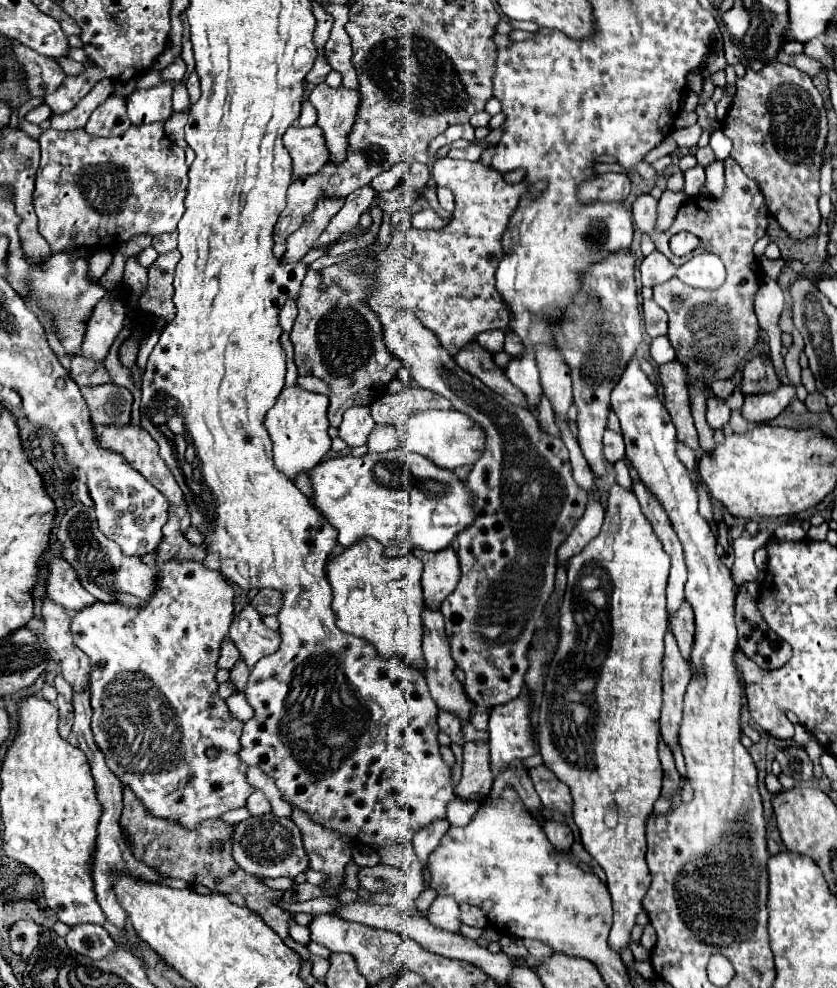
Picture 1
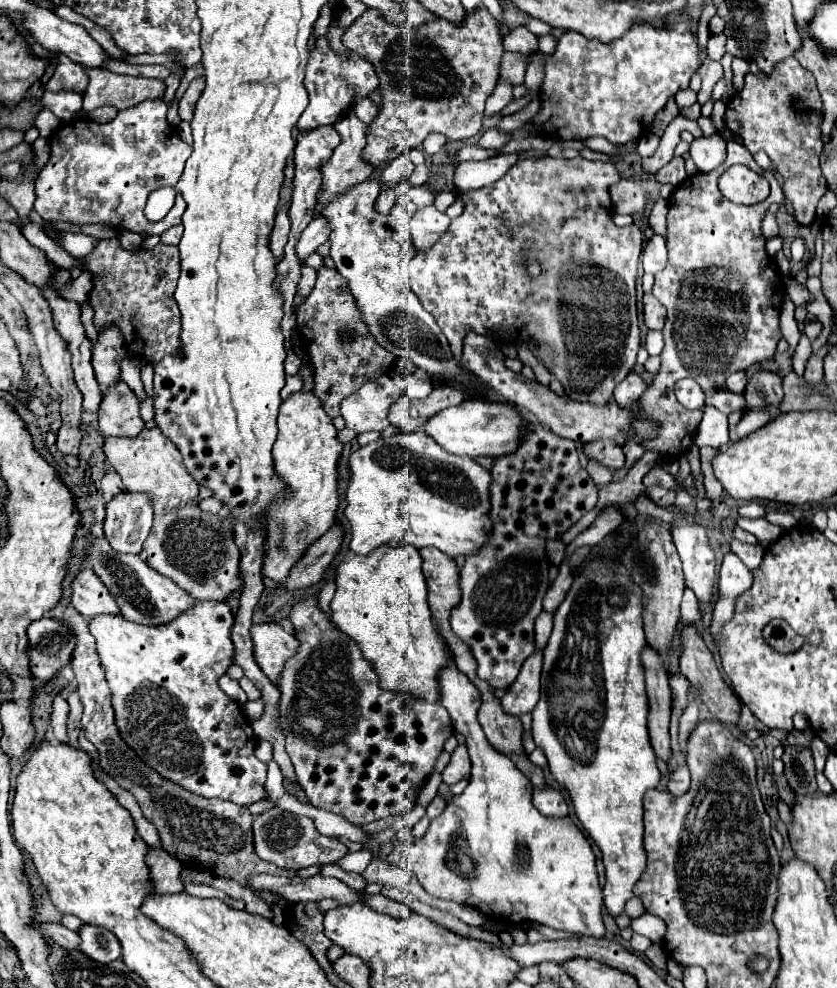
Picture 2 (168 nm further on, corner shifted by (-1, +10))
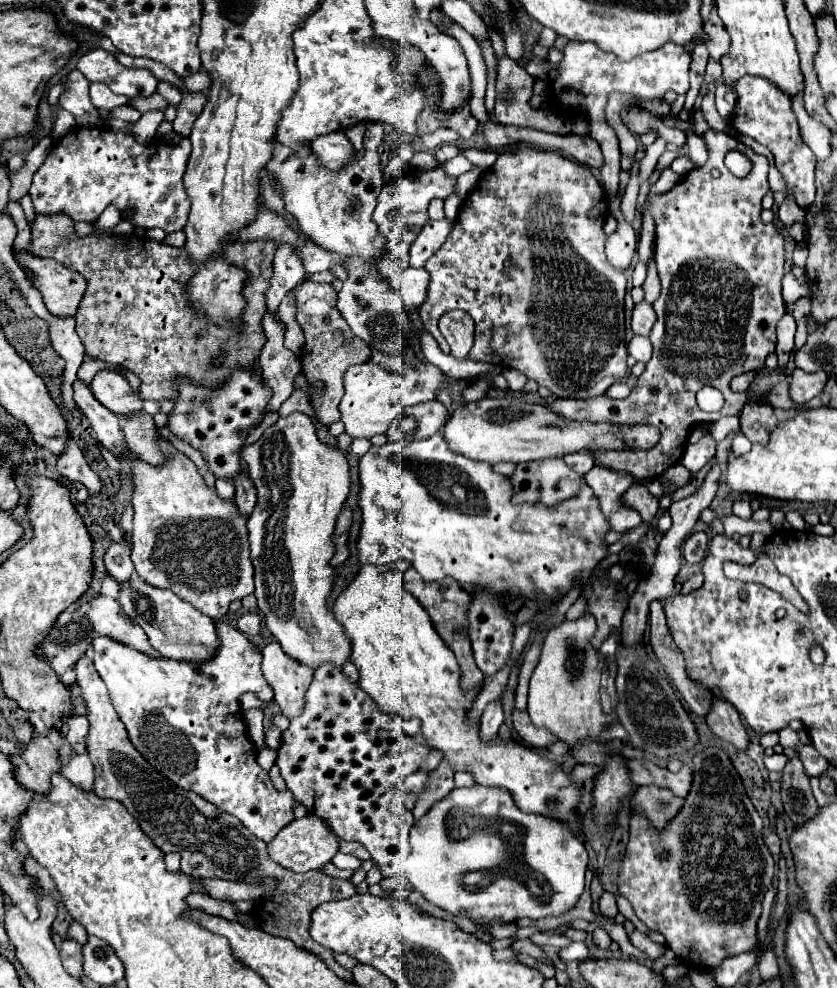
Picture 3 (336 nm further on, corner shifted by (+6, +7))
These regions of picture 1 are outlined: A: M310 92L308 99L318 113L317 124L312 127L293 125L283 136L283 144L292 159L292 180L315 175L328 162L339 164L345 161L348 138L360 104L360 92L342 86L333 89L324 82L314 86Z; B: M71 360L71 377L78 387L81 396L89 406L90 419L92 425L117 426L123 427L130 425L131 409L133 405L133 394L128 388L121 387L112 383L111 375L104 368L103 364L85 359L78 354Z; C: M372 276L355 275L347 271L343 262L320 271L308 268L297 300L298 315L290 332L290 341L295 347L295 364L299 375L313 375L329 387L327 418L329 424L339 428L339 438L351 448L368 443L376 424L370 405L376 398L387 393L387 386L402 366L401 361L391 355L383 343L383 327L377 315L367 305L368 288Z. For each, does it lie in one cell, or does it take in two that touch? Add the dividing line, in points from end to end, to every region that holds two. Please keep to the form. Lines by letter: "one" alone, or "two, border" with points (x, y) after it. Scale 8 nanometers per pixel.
A: two, border (316, 125), (323, 134), (330, 161)
B: two, border (110, 382), (84, 385), (80, 388)
C: two, border (369, 405), (355, 405), (348, 408), (341, 415), (339, 427)

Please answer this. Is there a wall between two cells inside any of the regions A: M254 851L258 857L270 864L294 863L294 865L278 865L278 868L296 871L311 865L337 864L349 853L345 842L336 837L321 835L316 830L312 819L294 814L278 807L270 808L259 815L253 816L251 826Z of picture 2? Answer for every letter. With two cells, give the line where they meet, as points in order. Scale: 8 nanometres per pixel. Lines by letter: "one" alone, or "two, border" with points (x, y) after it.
A: one

